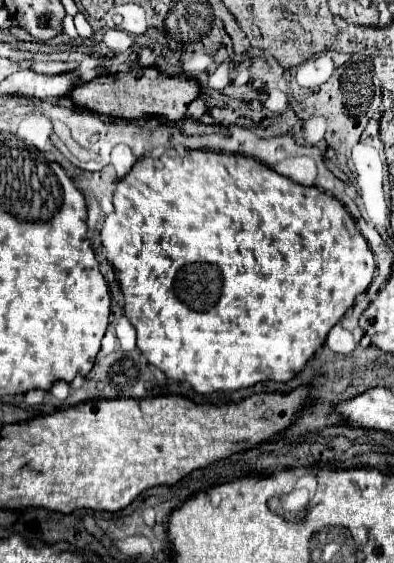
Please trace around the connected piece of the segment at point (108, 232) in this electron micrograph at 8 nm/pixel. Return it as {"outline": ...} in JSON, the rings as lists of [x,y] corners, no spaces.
{"outline":[[[168,149],[158,159],[138,159],[132,171],[116,183],[114,213],[106,217],[100,237],[106,249],[106,259],[118,275],[124,295],[124,313],[136,329],[138,349],[148,363],[164,371],[166,377],[188,381],[200,395],[214,391],[236,391],[252,387],[260,381],[284,383],[296,377],[312,359],[316,349],[324,343],[328,331],[346,315],[348,307],[352,307],[356,295],[368,289],[376,271],[374,255],[342,203],[318,191],[316,187],[302,187],[288,177],[278,175],[264,163],[260,165],[256,159],[216,151],[192,151],[190,155],[180,157],[174,149]]]}

